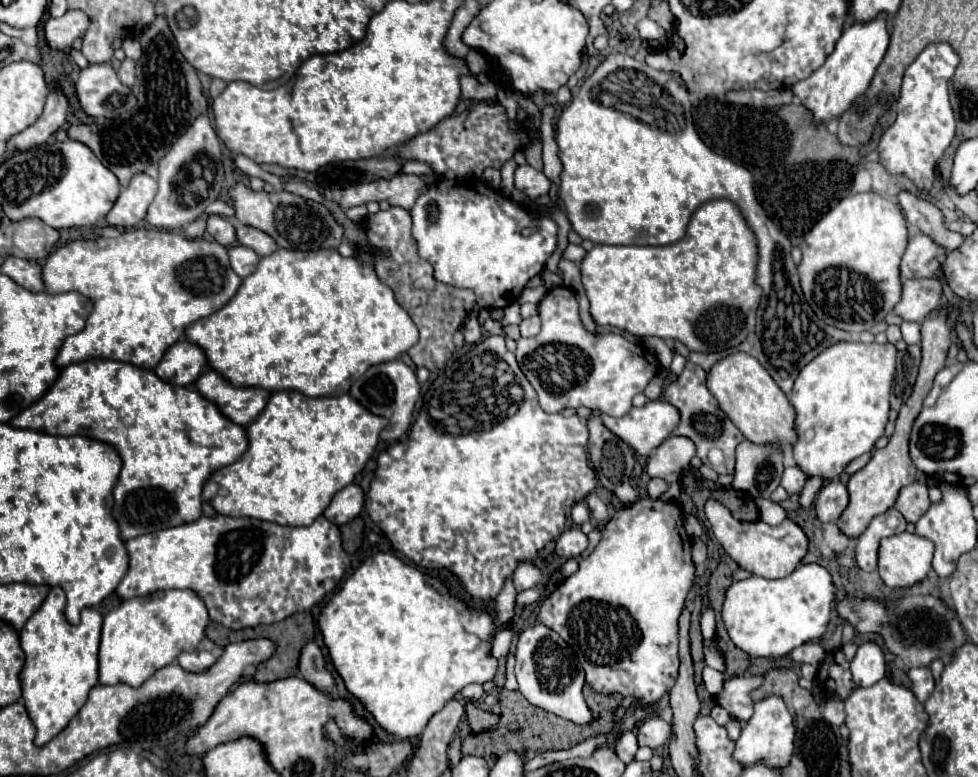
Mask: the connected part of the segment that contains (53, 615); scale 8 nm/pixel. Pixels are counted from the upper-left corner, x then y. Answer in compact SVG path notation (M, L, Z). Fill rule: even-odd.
M54 586L44 604L30 616L20 630L20 644L26 654L26 664L20 674L22 698L36 726L36 746L50 742L88 700L88 692L98 684L98 646L102 632L102 614L94 608L82 610L82 622L72 626L66 616L66 594Z

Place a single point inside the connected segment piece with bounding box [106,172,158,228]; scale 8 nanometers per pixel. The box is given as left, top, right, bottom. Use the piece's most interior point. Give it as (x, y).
(130, 209)

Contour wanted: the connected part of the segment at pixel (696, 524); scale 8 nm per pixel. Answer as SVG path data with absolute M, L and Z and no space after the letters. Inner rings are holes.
M690 514L690 516L684 518L684 528L686 528L686 532L690 536L700 536L702 534L702 524L700 524L700 520L694 514Z

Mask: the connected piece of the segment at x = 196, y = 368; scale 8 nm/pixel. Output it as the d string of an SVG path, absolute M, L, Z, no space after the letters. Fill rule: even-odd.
M178 340L156 366L156 374L170 384L190 386L208 364L204 350L188 340Z

